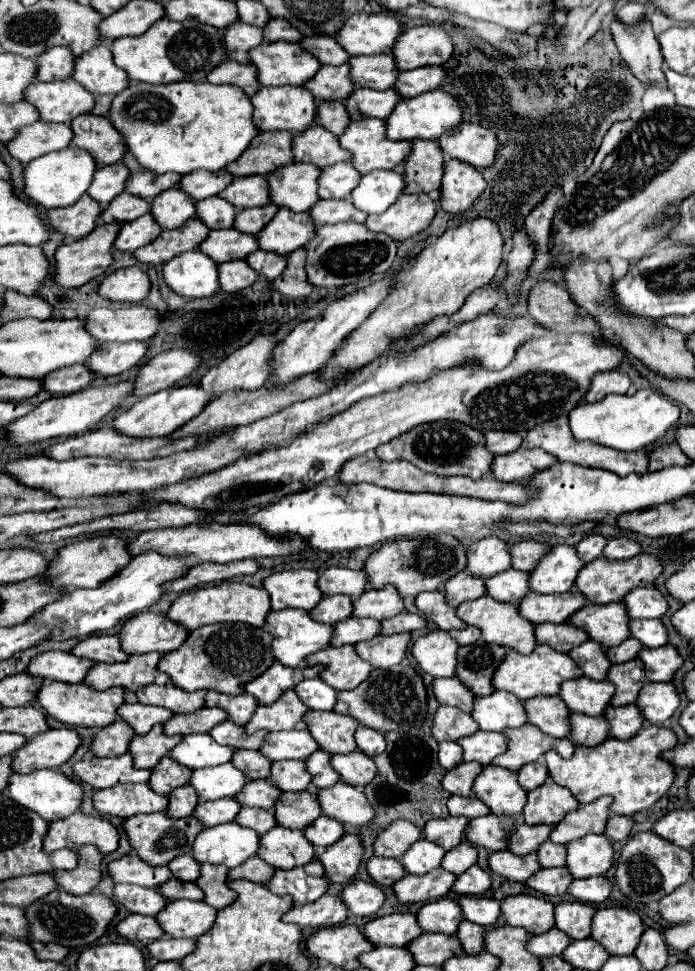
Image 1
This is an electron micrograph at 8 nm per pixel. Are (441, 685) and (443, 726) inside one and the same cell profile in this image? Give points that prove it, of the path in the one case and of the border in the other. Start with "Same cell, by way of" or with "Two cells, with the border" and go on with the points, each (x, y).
Two cells, with the border (440, 705), (455, 706), (456, 708), (461, 708), (462, 712), (467, 712), (468, 714), (471, 714)

